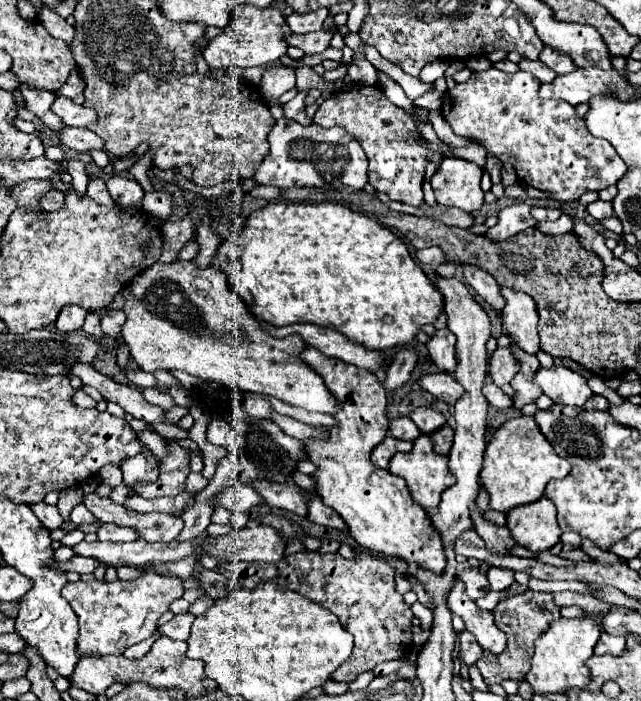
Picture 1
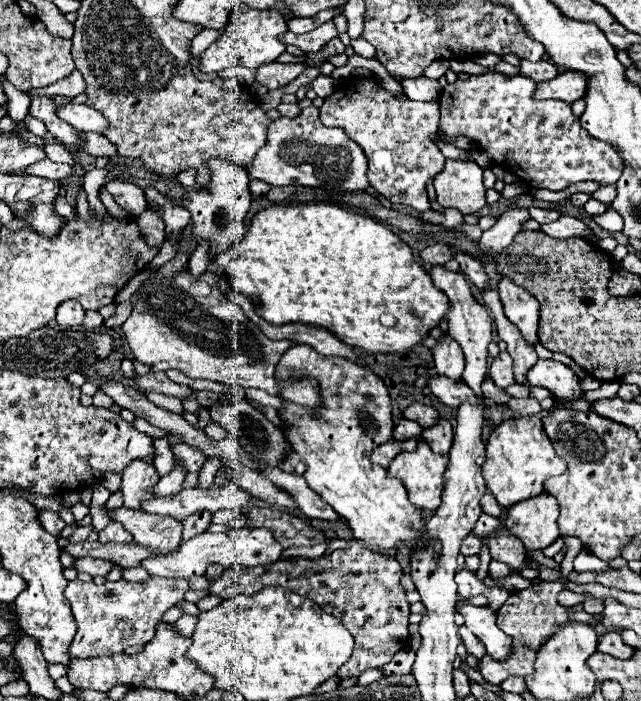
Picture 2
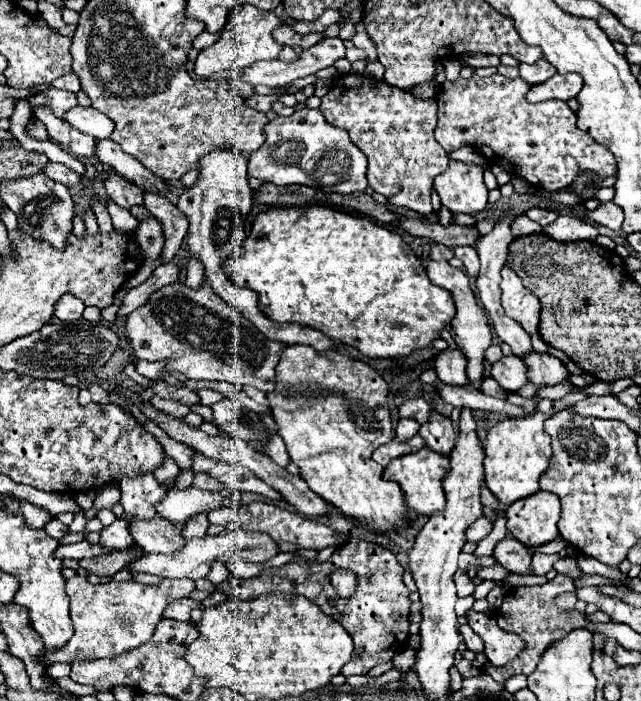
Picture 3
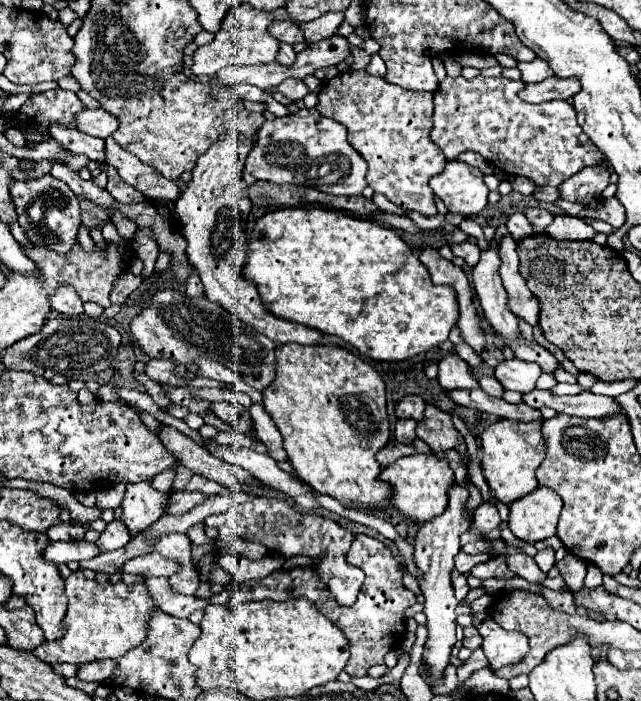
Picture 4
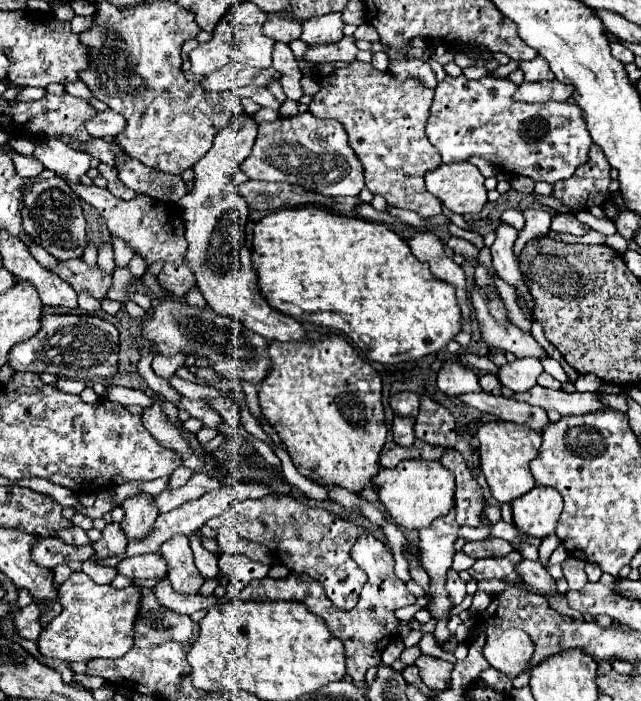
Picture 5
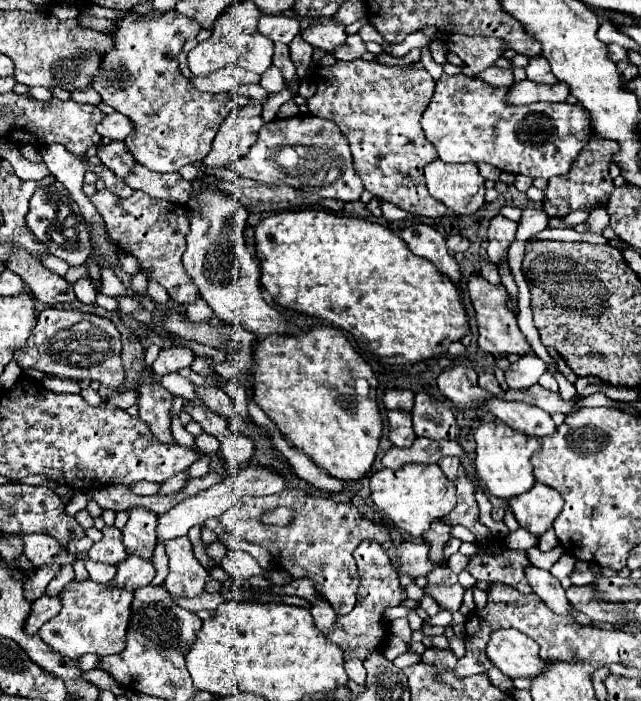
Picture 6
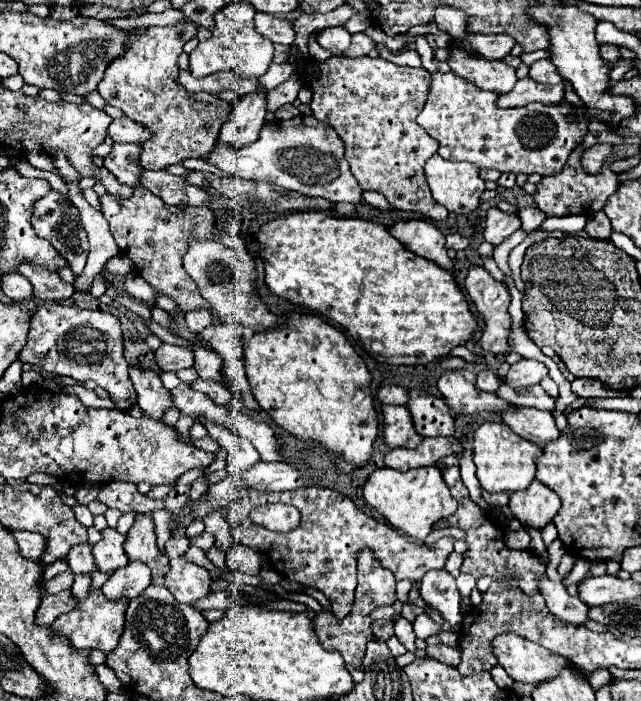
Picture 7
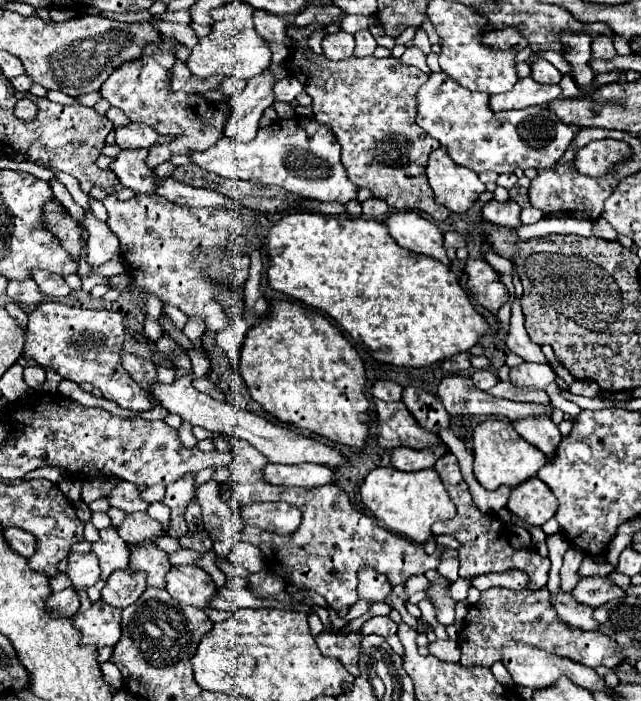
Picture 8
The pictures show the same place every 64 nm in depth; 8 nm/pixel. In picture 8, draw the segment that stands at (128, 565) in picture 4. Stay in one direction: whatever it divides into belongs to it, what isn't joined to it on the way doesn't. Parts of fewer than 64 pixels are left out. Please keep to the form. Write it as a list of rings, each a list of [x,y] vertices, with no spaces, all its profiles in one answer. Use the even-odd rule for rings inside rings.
[[[116,570],[102,588],[102,600],[116,608],[130,606],[146,590],[146,578],[142,572]]]

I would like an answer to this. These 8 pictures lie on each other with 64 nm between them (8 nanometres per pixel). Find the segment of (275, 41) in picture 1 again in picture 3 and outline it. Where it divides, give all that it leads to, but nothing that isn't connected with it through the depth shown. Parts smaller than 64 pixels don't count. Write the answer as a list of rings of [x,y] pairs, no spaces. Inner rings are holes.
[[[248,4],[234,8],[230,12],[224,28],[220,30],[220,38],[212,46],[198,52],[198,58],[194,64],[194,74],[206,78],[206,76],[220,72],[220,70],[246,68],[258,60],[278,58],[278,52],[282,50],[282,46],[272,38],[272,30],[280,24],[282,24],[282,20],[274,12],[262,12],[262,10],[256,10],[254,6],[248,6]]]

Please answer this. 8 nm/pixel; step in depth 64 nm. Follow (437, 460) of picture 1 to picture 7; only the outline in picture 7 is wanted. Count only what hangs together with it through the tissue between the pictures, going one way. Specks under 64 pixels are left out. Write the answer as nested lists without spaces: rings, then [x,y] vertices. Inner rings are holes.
[[[436,466],[418,468],[410,472],[398,472],[392,468],[378,468],[374,470],[364,488],[364,500],[368,506],[372,506],[392,528],[400,530],[402,534],[424,542],[426,536],[432,532],[432,526],[448,518],[456,512],[456,500],[452,498],[448,486],[442,480],[442,474]]]

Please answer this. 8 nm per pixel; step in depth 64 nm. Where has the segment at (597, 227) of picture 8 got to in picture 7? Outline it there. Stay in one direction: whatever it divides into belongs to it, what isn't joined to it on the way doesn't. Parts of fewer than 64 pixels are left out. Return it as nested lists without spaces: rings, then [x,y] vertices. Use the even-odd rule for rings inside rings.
[[[594,212],[594,214],[588,218],[586,232],[588,232],[592,238],[598,238],[598,240],[610,240],[612,228],[610,228],[608,216],[606,216],[604,212]]]

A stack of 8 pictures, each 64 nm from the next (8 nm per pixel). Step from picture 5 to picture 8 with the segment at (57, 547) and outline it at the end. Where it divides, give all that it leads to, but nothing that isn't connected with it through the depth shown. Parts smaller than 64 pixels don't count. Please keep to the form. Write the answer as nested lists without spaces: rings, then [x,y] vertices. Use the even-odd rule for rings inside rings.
[[[2,528],[4,540],[8,542],[8,546],[12,546],[20,556],[28,558],[34,554],[34,546],[36,546],[36,538],[20,528]]]

